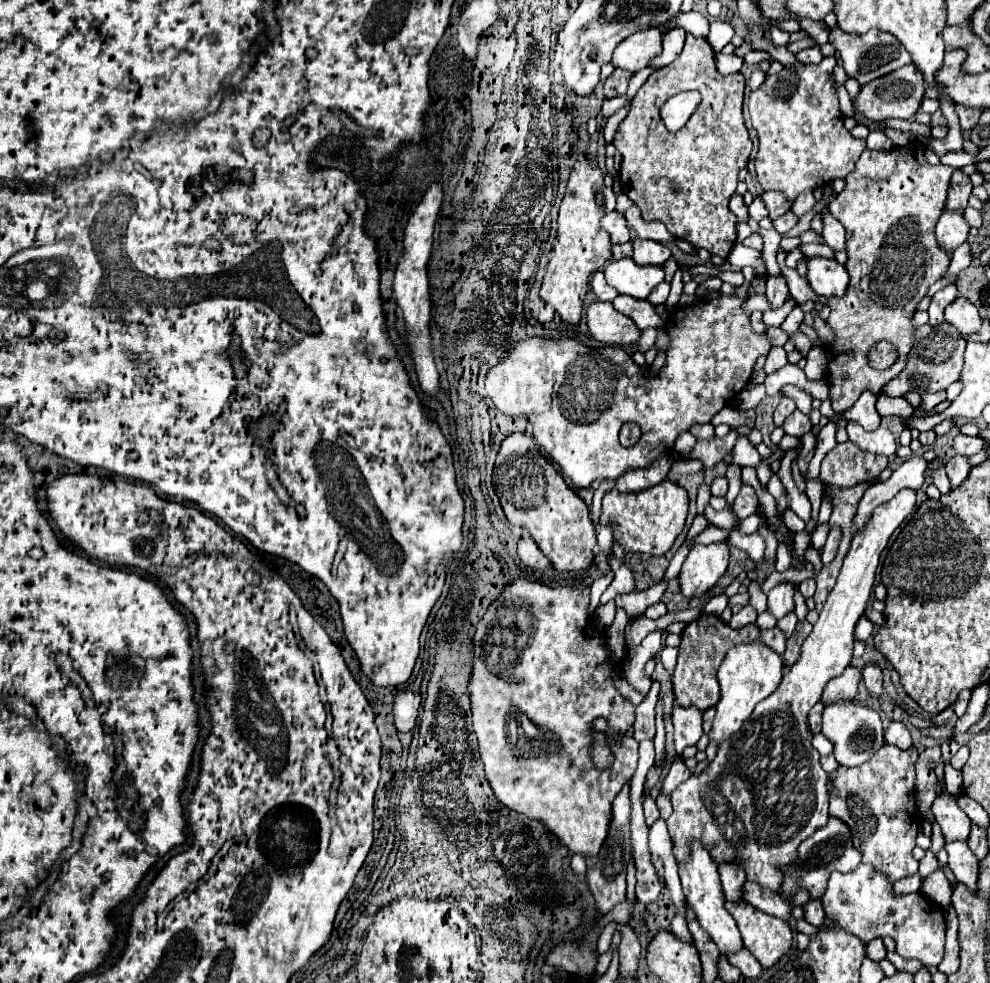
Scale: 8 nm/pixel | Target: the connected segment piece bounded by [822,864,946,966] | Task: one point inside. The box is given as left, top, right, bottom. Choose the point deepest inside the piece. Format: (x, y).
(863, 902)

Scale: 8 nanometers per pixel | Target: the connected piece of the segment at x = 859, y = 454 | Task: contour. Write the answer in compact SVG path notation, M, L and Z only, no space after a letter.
M854 442L836 444L822 460L820 478L830 488L850 488L876 478L888 464L886 456L860 450Z

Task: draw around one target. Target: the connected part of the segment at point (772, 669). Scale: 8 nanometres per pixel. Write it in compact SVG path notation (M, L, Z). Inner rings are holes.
M756 640L752 644L732 646L718 668L718 684L720 684L722 696L720 696L720 702L716 704L716 718L708 738L720 744L722 740L738 732L740 726L750 718L754 706L762 702L766 696L770 696L778 688L780 680L782 680L782 660L774 650L764 646L764 642Z

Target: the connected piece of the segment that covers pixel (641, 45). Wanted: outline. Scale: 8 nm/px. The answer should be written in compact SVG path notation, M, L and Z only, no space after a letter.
M658 28L642 30L640 34L632 34L626 38L612 54L612 64L616 68L624 68L628 72L638 72L646 68L656 54L660 54L662 32Z

